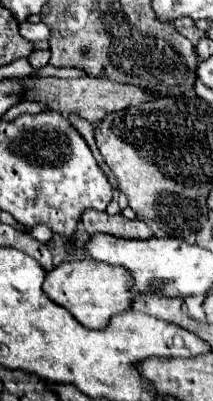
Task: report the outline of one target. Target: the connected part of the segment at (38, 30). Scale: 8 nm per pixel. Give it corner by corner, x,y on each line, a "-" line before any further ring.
22,22
20,28
18,28
20,36
24,40
30,40
30,42
36,42
36,40
48,40
50,36
50,30
44,22
38,22
38,24
30,24
30,22

